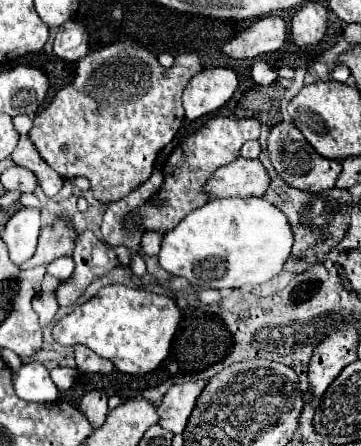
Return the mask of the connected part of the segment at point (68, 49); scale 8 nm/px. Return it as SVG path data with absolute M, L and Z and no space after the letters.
M66 22L58 28L54 38L54 54L68 62L78 62L90 50L90 36L80 22Z

